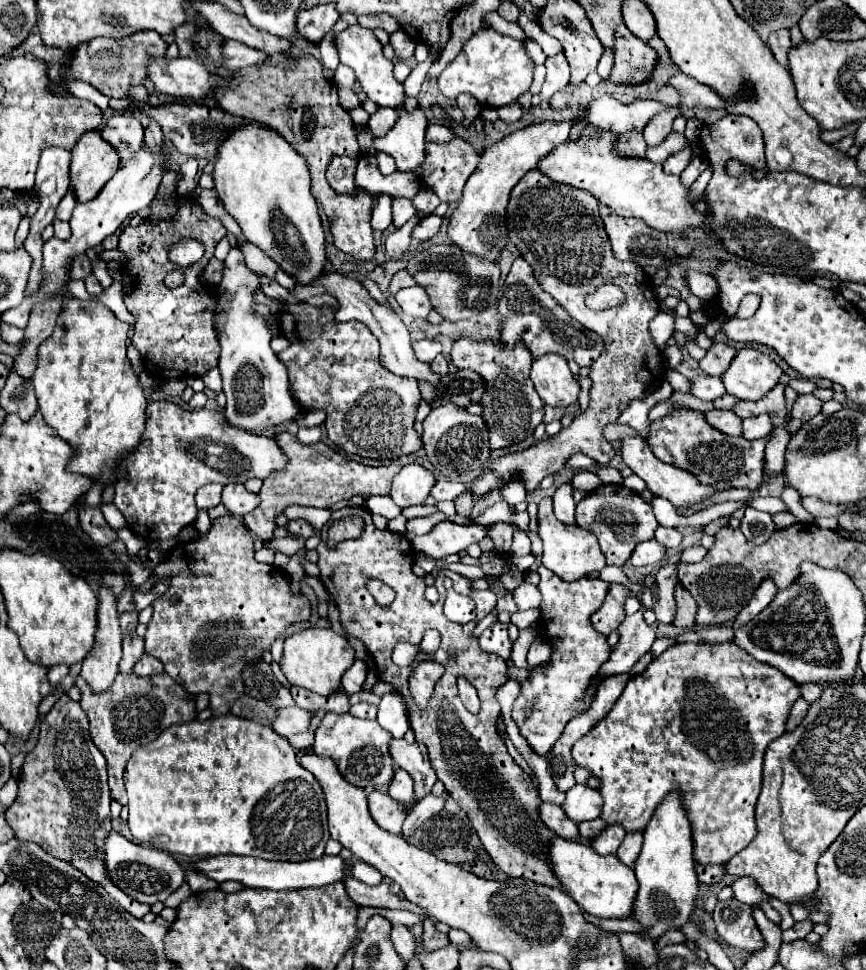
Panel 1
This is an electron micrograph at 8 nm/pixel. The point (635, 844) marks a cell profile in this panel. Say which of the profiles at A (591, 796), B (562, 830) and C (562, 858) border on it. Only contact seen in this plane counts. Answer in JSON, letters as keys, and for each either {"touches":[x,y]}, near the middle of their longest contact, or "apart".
{"A":"apart","B":"apart","C":{"touches":[622,861]}}

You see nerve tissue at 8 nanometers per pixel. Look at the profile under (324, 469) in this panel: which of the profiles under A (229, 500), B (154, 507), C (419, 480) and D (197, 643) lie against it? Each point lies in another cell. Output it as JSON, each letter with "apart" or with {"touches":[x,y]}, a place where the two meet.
{"A":{"touches":[255,508]},"B":{"touches":[283,453]},"C":{"touches":[392,479]},"D":{"touches":[246,527]}}

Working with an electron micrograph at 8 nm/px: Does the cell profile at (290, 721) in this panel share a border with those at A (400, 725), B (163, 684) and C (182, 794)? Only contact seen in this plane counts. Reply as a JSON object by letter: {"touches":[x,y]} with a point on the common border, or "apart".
{"A":"apart","B":"apart","C":{"touches":[283,737]}}

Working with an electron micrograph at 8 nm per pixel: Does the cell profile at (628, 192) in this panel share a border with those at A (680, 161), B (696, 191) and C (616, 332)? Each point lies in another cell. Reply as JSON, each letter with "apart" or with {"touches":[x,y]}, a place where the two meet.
{"A":{"touches":[669,173]},"B":{"touches":[690,199]},"C":{"touches":[567,185]}}

